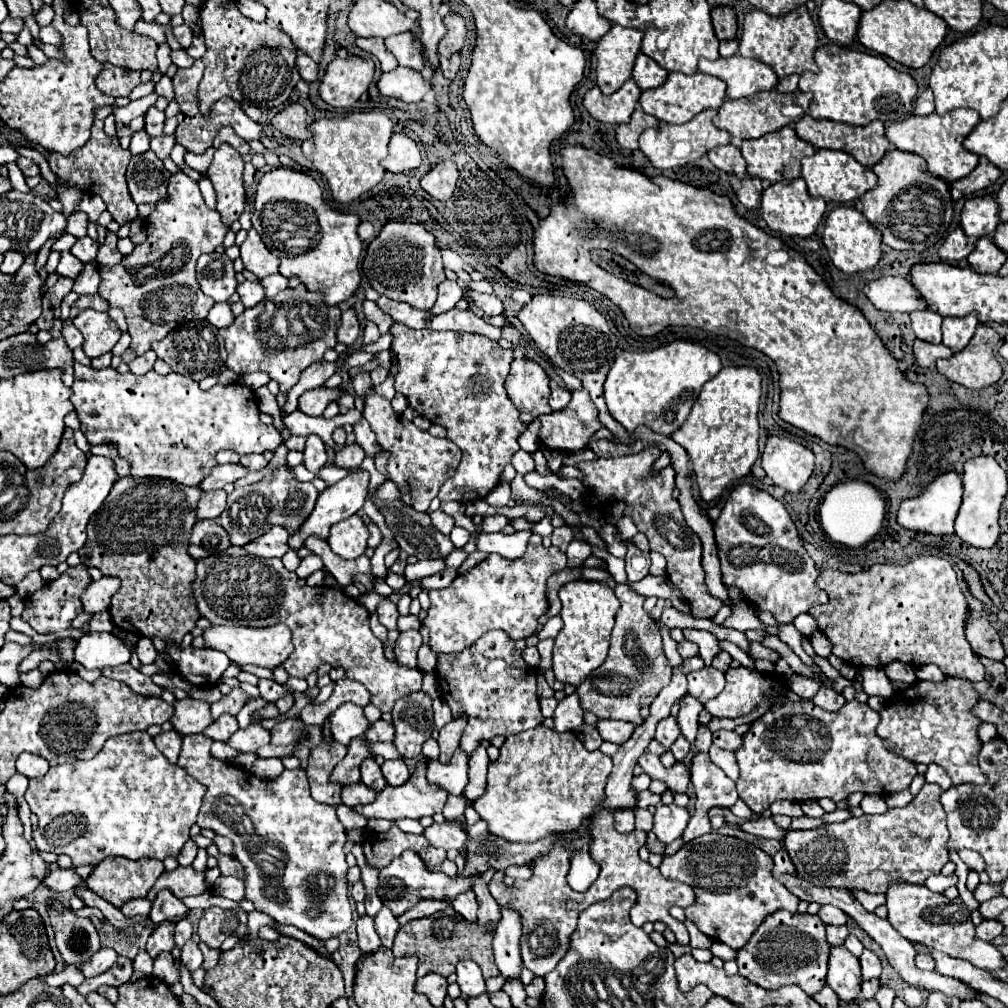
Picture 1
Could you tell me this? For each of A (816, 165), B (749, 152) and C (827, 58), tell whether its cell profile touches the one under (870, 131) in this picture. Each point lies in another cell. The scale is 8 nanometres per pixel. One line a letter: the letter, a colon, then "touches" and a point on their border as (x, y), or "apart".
A: touches (846, 153)
B: touches (802, 138)
C: touches (844, 122)

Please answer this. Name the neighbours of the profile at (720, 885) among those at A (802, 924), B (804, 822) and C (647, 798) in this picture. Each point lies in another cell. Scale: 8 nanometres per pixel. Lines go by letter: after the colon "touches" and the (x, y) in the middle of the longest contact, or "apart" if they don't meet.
A: touches (762, 922)
B: apart
C: apart

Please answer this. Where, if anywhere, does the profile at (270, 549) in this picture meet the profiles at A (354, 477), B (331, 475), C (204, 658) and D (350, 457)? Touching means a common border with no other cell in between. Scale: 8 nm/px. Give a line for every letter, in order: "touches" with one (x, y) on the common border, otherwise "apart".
A: touches (288, 542)
B: apart
C: apart
D: apart

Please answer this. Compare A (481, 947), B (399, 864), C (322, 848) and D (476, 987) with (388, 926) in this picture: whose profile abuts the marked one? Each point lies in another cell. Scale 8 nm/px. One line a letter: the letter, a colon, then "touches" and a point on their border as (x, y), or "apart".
A: touches (394, 936)
B: touches (391, 910)
C: apart
D: apart

